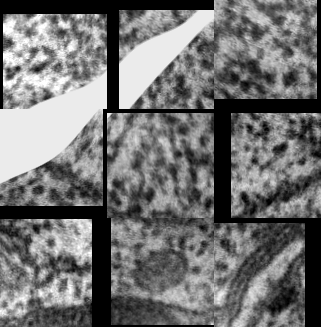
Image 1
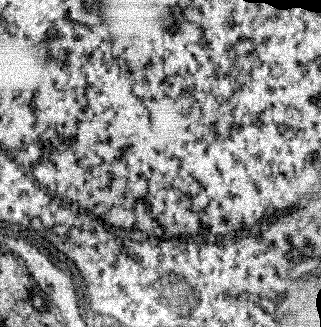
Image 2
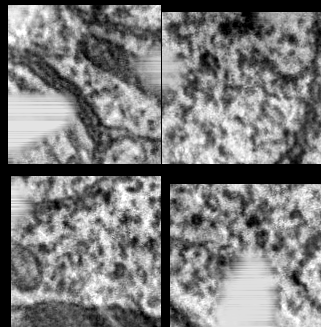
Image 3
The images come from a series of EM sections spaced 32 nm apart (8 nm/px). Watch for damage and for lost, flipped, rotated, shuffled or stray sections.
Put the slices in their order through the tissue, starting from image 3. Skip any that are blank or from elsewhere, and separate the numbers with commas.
3, 1, 2

